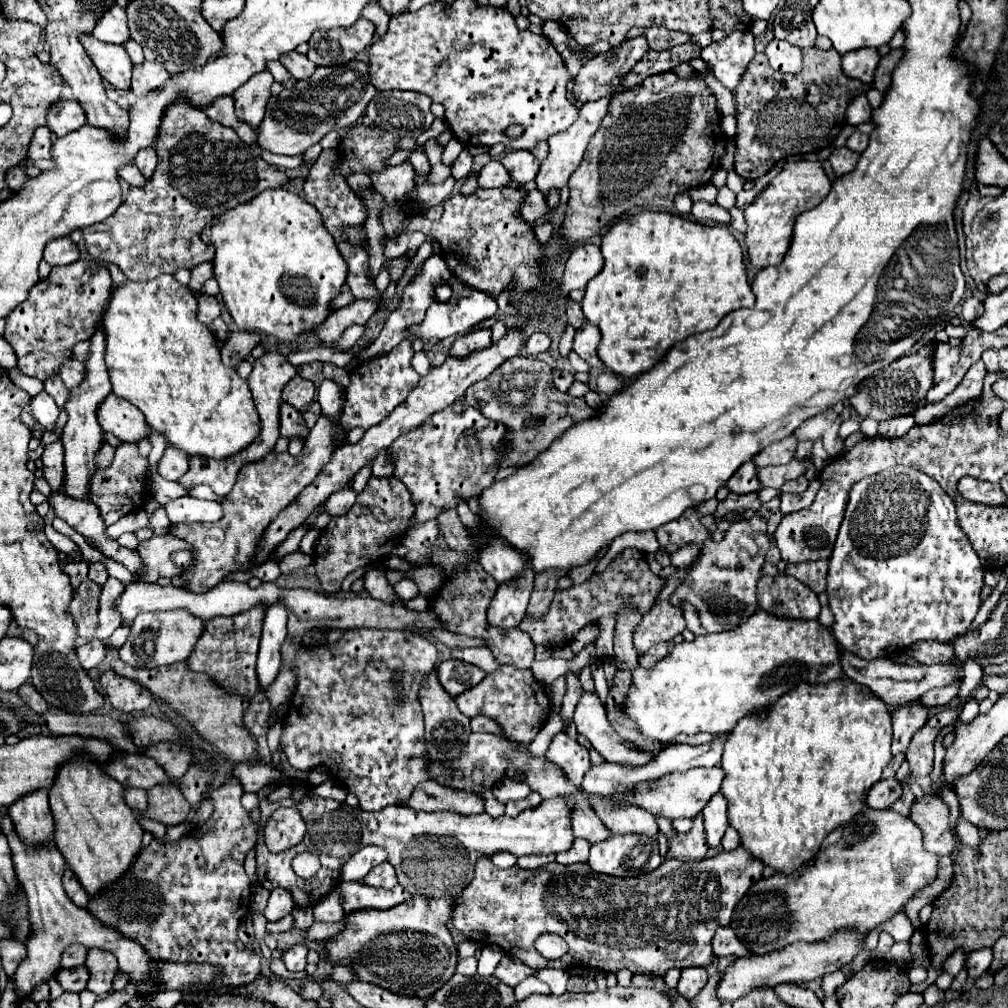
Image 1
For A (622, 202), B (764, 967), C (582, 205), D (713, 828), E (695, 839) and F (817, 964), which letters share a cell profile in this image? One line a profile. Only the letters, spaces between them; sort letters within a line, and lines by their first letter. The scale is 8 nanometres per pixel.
A C
B F
D
E

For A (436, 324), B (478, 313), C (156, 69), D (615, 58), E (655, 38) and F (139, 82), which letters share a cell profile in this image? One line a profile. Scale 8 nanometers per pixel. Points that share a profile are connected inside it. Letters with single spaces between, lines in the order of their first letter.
A B
C F
D
E

